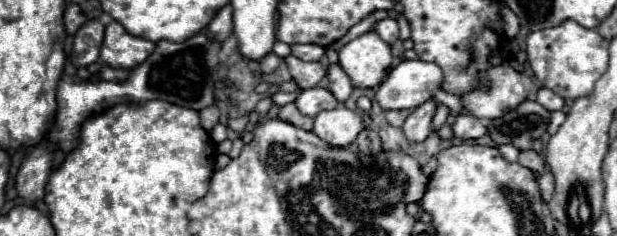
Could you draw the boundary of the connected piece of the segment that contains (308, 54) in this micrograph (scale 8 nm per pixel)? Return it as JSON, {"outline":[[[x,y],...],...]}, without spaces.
{"outline":[[[294,44],[292,46],[292,54],[300,60],[320,60],[320,56],[324,56],[324,48],[318,44]]]}

